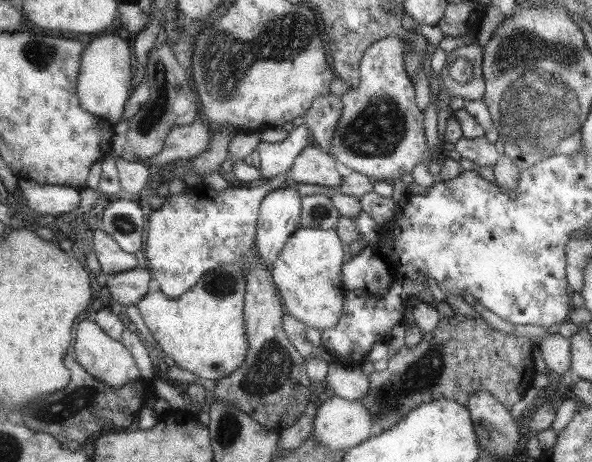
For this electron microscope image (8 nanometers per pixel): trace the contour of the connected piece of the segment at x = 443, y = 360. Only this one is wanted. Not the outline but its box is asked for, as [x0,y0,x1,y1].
[359,314,536,433]

